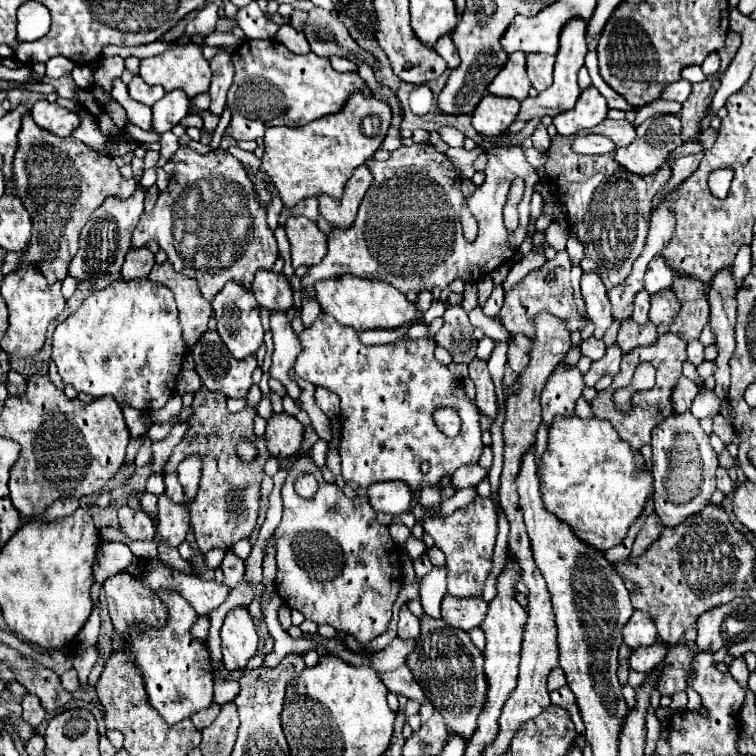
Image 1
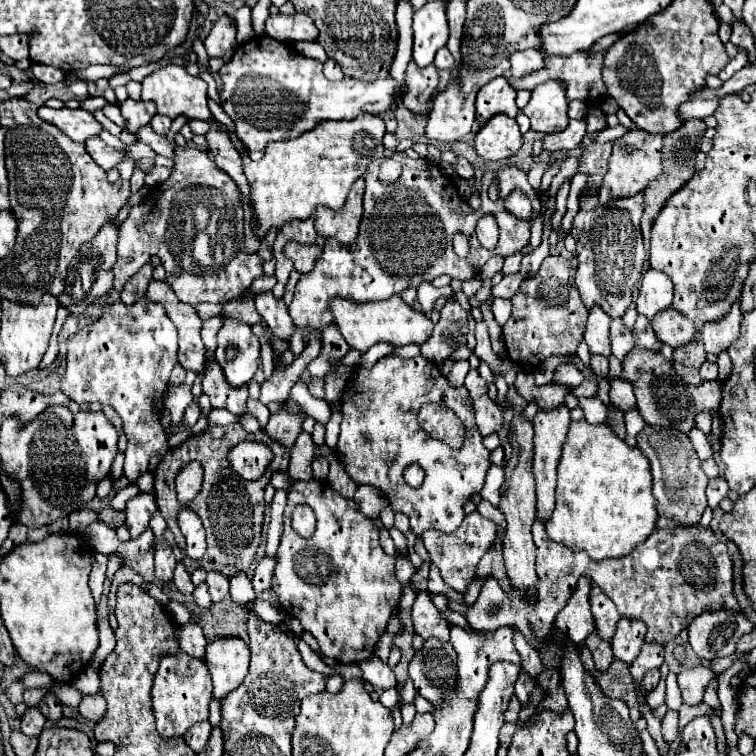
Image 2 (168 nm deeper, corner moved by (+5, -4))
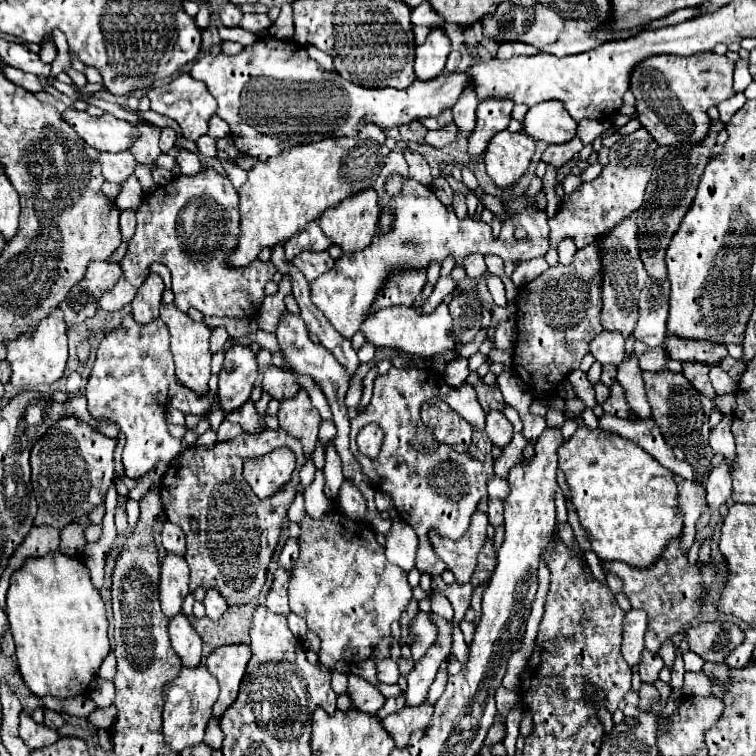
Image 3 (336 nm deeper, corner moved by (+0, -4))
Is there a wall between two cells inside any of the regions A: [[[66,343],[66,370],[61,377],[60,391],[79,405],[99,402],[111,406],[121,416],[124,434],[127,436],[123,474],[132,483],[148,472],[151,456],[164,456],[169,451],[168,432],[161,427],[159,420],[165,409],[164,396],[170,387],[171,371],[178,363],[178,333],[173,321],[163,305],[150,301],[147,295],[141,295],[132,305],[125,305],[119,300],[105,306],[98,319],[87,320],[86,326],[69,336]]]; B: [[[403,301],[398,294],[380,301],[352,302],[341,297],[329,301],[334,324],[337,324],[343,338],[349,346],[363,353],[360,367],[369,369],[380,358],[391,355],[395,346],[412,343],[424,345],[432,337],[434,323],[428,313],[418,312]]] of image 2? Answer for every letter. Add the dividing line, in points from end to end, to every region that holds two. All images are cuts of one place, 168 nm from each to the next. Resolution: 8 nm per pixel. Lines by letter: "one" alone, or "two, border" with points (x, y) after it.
A: one
B: two, border (395, 345), (387, 341), (379, 341), (371, 345), (363, 353)

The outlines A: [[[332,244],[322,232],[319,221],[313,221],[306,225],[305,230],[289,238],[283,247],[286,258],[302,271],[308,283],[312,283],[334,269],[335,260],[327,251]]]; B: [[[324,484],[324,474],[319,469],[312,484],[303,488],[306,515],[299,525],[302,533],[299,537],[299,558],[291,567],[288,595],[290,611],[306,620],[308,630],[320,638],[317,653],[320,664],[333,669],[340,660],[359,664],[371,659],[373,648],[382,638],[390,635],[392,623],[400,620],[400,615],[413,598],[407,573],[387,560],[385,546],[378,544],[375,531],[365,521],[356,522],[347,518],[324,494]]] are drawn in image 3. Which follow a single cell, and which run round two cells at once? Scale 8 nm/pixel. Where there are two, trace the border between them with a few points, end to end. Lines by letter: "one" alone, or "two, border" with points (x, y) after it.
A: two, border (326, 251), (301, 251), (291, 260)
B: two, border (333, 504), (320, 519), (314, 519), (306, 515)

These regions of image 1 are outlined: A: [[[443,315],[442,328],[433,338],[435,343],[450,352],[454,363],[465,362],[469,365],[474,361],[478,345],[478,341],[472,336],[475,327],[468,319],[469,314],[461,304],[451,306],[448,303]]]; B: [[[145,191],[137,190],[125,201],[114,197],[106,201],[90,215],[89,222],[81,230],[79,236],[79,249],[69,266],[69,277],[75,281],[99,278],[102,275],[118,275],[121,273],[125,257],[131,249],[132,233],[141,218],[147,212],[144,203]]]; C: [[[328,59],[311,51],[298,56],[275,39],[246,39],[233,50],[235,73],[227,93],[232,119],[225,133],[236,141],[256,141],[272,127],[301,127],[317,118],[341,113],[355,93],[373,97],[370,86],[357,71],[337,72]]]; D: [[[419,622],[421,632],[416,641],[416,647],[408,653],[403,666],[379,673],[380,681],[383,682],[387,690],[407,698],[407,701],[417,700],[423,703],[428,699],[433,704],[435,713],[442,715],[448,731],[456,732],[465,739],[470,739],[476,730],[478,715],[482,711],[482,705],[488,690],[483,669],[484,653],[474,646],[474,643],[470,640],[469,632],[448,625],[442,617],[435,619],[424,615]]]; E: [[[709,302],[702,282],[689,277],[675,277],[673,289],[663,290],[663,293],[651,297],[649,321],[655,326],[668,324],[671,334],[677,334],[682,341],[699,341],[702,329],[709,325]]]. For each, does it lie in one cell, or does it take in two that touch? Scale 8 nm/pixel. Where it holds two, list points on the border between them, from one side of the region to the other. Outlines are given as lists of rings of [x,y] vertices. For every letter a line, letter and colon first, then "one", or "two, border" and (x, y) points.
A: one
B: one
C: one
D: two, border (405, 662), (413, 678), (421, 687), (423, 696), (426, 699)
E: two, border (673, 289), (672, 291), (679, 301), (680, 309), (670, 326)

